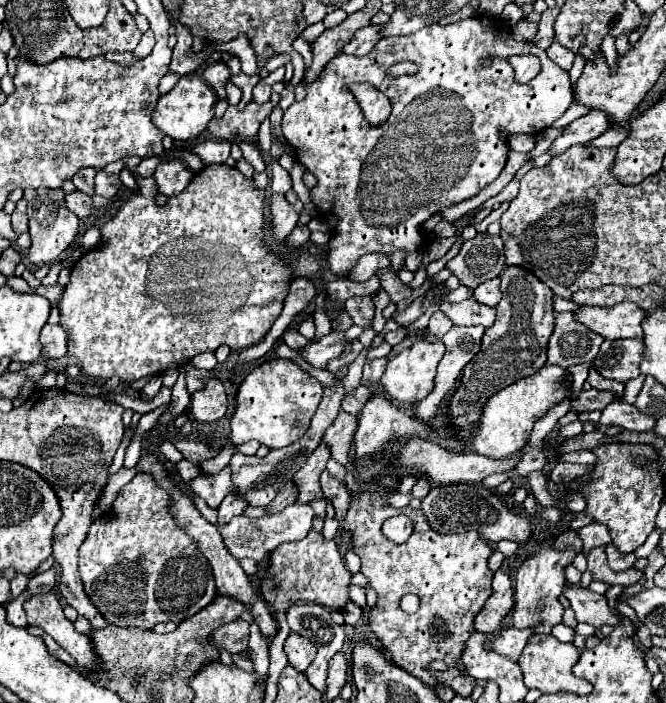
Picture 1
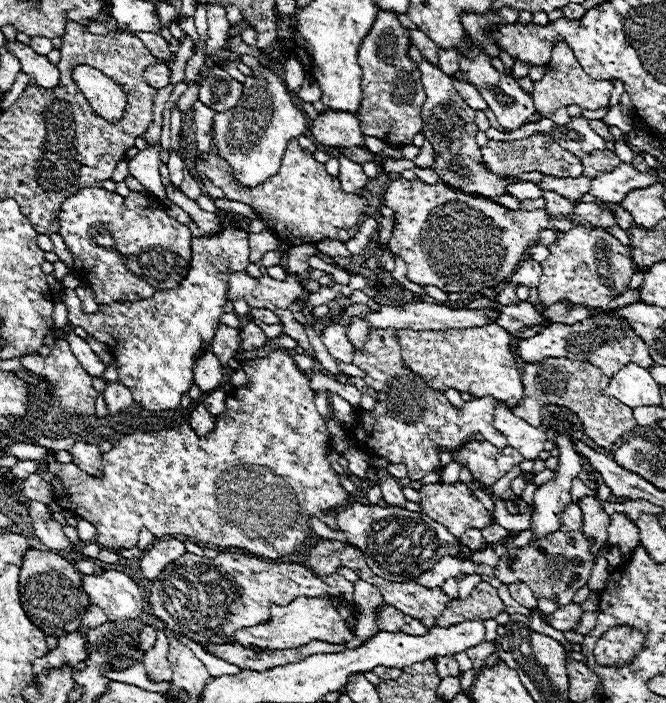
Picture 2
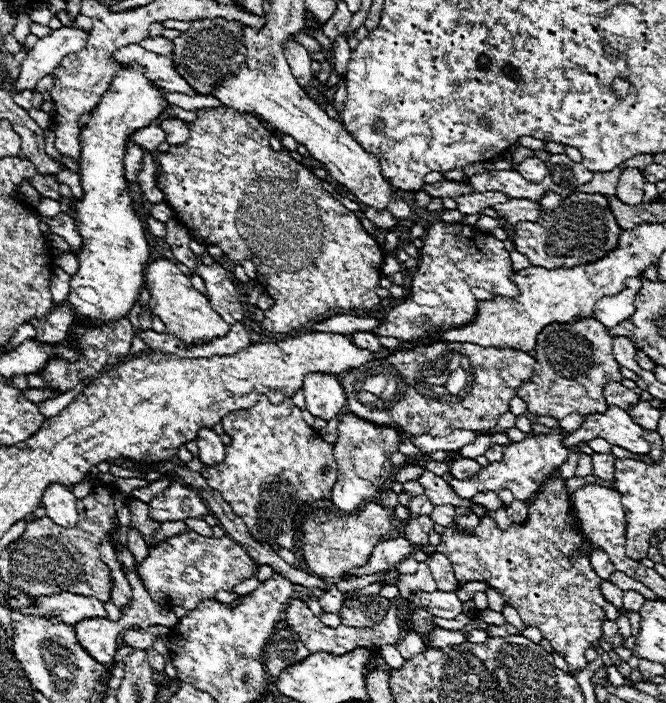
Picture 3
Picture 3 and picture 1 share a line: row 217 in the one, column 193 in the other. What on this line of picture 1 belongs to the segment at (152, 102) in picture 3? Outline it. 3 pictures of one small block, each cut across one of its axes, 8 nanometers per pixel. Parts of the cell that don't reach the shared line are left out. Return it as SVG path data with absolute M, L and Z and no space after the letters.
M194 74L182 76L168 94L160 96L152 112L152 120L172 140L188 140L206 130L206 124L214 116L214 104L216 104L216 94L210 90L210 86L206 86L206 82L202 82L200 76Z

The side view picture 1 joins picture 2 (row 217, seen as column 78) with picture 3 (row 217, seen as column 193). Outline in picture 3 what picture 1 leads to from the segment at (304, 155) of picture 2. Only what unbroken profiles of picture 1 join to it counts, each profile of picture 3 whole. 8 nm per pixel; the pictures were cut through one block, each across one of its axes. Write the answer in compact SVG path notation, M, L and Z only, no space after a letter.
M200 108L198 118L194 122L186 122L186 124L188 124L190 140L186 140L184 144L170 146L170 150L166 154L156 154L156 164L158 164L156 182L158 182L158 188L166 194L166 202L176 212L180 224L184 224L196 240L202 240L202 244L206 244L206 246L220 246L222 252L234 262L250 260L250 262L256 264L258 276L264 278L264 280L258 280L258 282L264 286L264 292L270 298L274 298L274 306L264 310L262 326L266 330L270 330L270 332L292 332L292 330L304 328L310 320L316 320L316 318L324 316L328 310L336 310L336 308L342 308L342 310L370 310L370 308L380 304L380 298L376 296L376 288L378 288L378 282L380 282L380 266L384 262L384 252L378 246L378 242L374 240L374 236L368 234L364 230L364 226L360 224L360 220L356 218L356 214L352 210L348 210L344 204L340 204L330 192L326 192L322 188L322 180L318 176L314 176L306 166L298 164L290 156L290 152L286 152L286 150L274 152L268 144L272 134L254 116L238 114L236 110L230 110L230 108Z

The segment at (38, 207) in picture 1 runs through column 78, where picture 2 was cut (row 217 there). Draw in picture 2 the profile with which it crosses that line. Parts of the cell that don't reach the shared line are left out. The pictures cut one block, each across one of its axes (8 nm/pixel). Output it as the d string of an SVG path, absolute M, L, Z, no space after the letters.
M220 216L220 220L224 230L218 238L192 238L188 276L174 290L164 290L138 302L100 304L94 314L86 314L80 310L80 300L74 290L64 288L62 300L68 308L68 320L84 328L88 336L104 346L110 346L108 350L118 366L118 380L132 392L134 402L144 410L162 412L180 406L182 394L192 386L194 358L204 344L210 344L218 320L224 314L228 278L248 266L248 232L236 228L232 220L224 216Z

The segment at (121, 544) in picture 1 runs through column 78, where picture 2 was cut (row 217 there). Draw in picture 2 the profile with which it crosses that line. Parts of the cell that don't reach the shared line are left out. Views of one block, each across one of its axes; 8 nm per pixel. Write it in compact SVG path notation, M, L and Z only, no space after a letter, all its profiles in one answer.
M542 192L542 198L546 200L546 206L544 206L544 212L552 218L566 218L566 216L572 216L572 210L574 210L574 202L572 200L566 200L564 196L556 194L556 192Z

